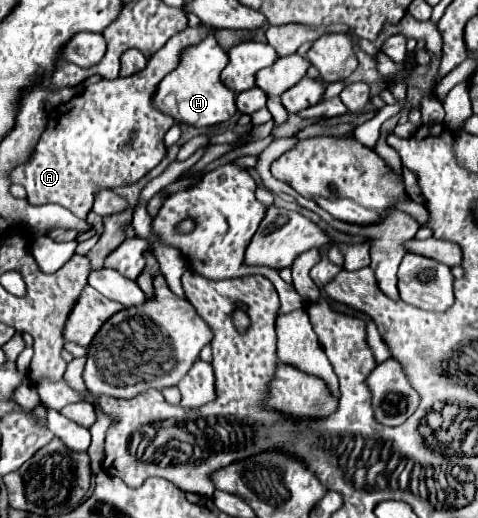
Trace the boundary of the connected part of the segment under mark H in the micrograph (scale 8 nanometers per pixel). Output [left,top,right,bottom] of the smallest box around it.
[151,29,237,127]

